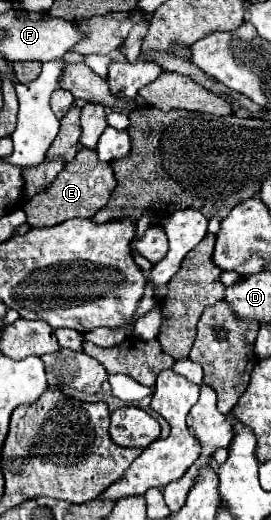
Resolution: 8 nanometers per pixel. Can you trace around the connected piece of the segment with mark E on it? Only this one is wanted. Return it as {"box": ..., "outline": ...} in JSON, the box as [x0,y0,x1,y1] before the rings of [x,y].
{"box":[24,149,116,227],"outline":[[[80,149],[74,161],[66,163],[64,169],[58,173],[58,177],[50,183],[48,189],[28,199],[24,205],[24,213],[28,217],[30,227],[52,227],[62,221],[74,219],[74,217],[92,217],[100,207],[108,203],[108,197],[112,189],[116,187],[116,179],[110,163],[102,163],[92,149]]]}

